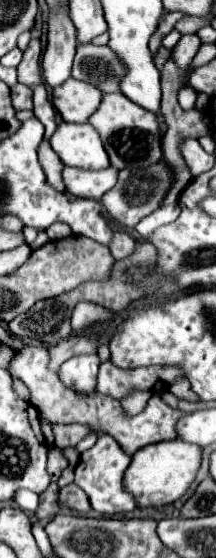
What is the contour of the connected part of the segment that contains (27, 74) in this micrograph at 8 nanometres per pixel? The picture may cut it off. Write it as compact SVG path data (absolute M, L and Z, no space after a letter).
M32 38L28 50L24 52L24 58L18 66L18 82L26 84L28 88L42 84L42 72L40 72L40 54L42 54L42 42L38 38Z

